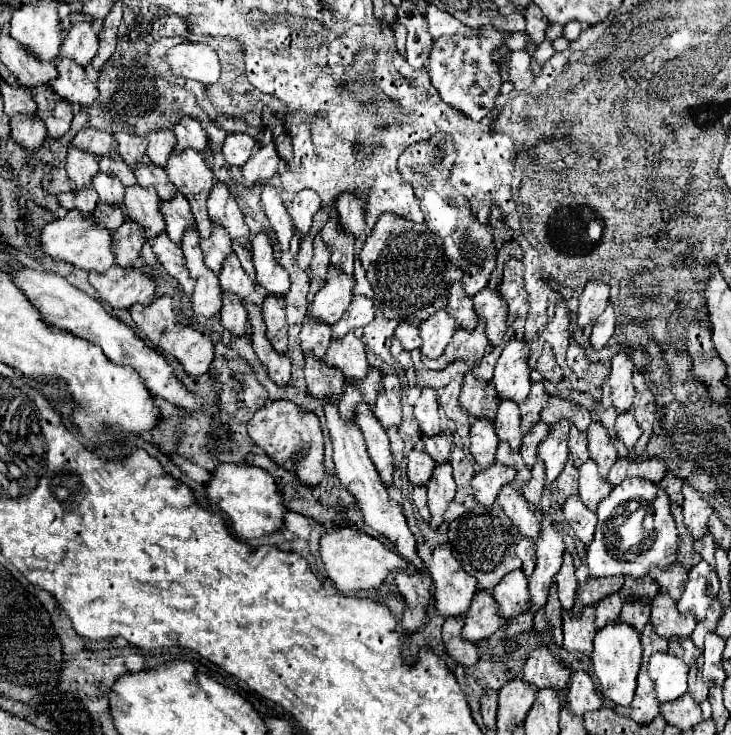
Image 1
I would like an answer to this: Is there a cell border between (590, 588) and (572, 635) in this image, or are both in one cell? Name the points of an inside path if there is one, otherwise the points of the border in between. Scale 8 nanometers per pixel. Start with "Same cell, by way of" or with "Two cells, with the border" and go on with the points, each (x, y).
Two cells, with the border (572, 610), (574, 616), (580, 616), (581, 611), (584, 608), (588, 608), (588, 606), (596, 606)

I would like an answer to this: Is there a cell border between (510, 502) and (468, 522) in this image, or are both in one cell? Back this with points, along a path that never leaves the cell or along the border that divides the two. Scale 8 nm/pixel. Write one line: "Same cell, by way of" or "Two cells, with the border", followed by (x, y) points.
Two cells, with the border (496, 502), (501, 506), (505, 515), (515, 524), (518, 532), (522, 533), (523, 537)

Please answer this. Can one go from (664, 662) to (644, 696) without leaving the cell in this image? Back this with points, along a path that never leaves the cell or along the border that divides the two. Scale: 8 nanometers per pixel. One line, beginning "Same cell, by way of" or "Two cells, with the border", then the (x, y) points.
Two cells, with the border (648, 664), (649, 677), (651, 677), (651, 679), (654, 681), (654, 692), (656, 692), (658, 704), (660, 704)

